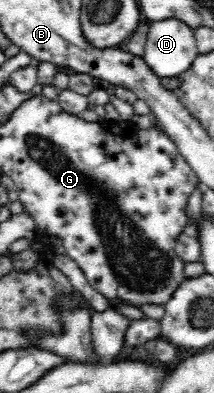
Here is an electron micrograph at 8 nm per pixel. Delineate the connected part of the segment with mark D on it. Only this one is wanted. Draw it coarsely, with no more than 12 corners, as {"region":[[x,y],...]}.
{"region":[[152,22],[141,58],[156,77],[185,72],[195,31]]}

